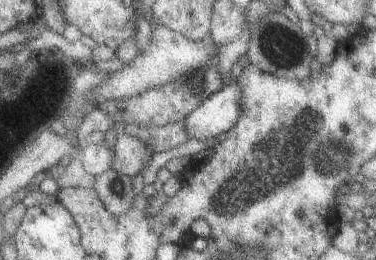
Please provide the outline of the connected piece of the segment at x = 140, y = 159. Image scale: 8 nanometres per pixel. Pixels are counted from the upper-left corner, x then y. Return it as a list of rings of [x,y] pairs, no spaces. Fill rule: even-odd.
[[[118,132],[111,168],[126,176],[134,177],[146,168],[152,155],[152,148],[148,148],[142,140],[125,132]]]

